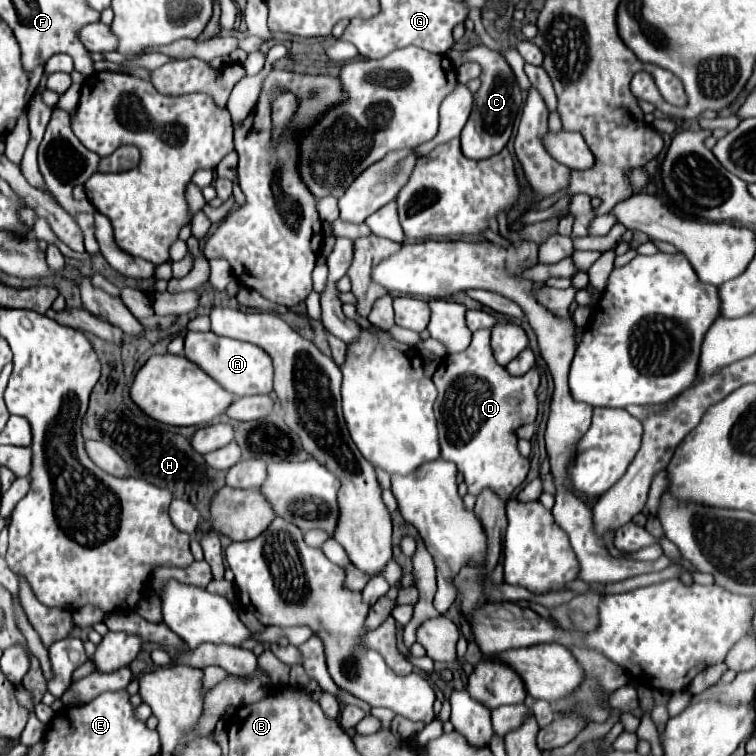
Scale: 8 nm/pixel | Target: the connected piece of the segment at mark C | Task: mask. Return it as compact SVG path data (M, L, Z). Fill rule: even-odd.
M476 45L470 51L466 51L464 55L466 59L474 59L480 63L482 67L482 75L480 75L480 89L474 93L474 107L470 113L468 123L462 129L462 153L470 159L484 159L484 157L492 157L496 153L500 153L510 135L512 135L512 125L514 125L514 117L518 113L518 107L524 103L518 81L510 69L510 65L506 63L506 59L488 49L486 45Z

